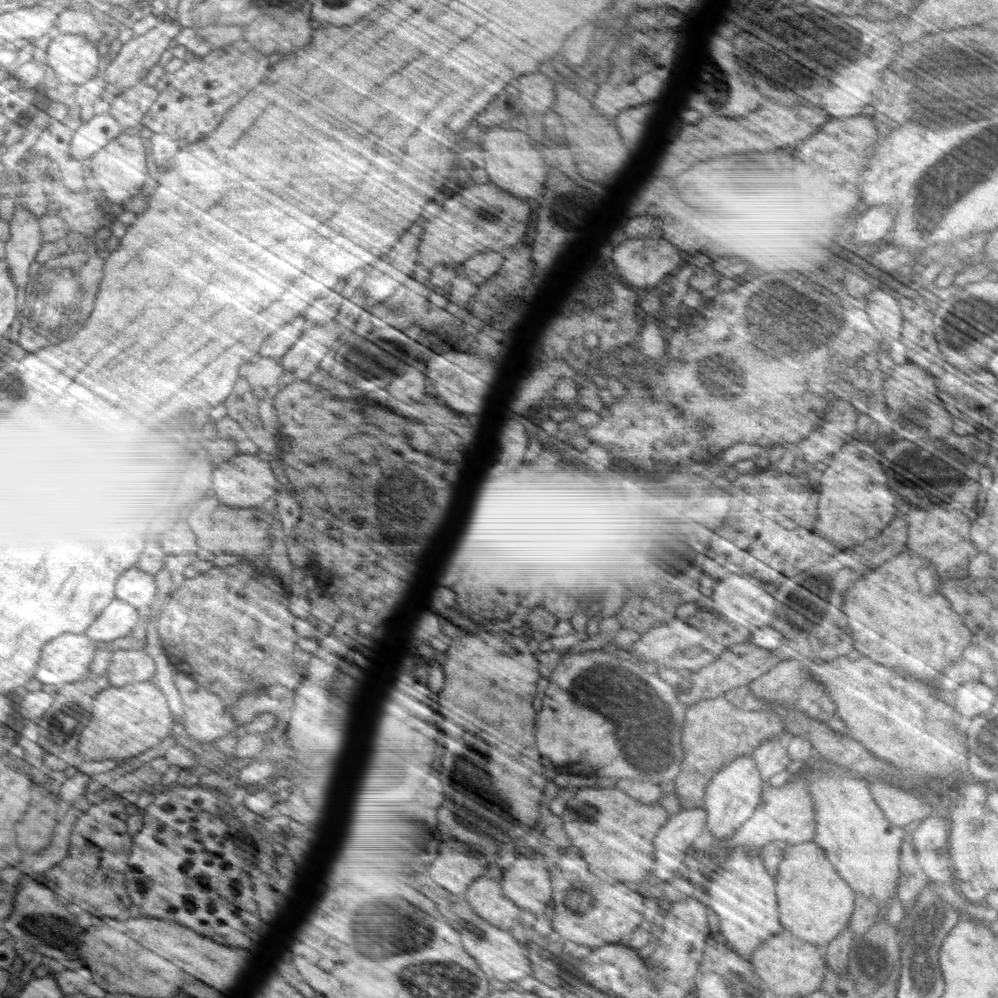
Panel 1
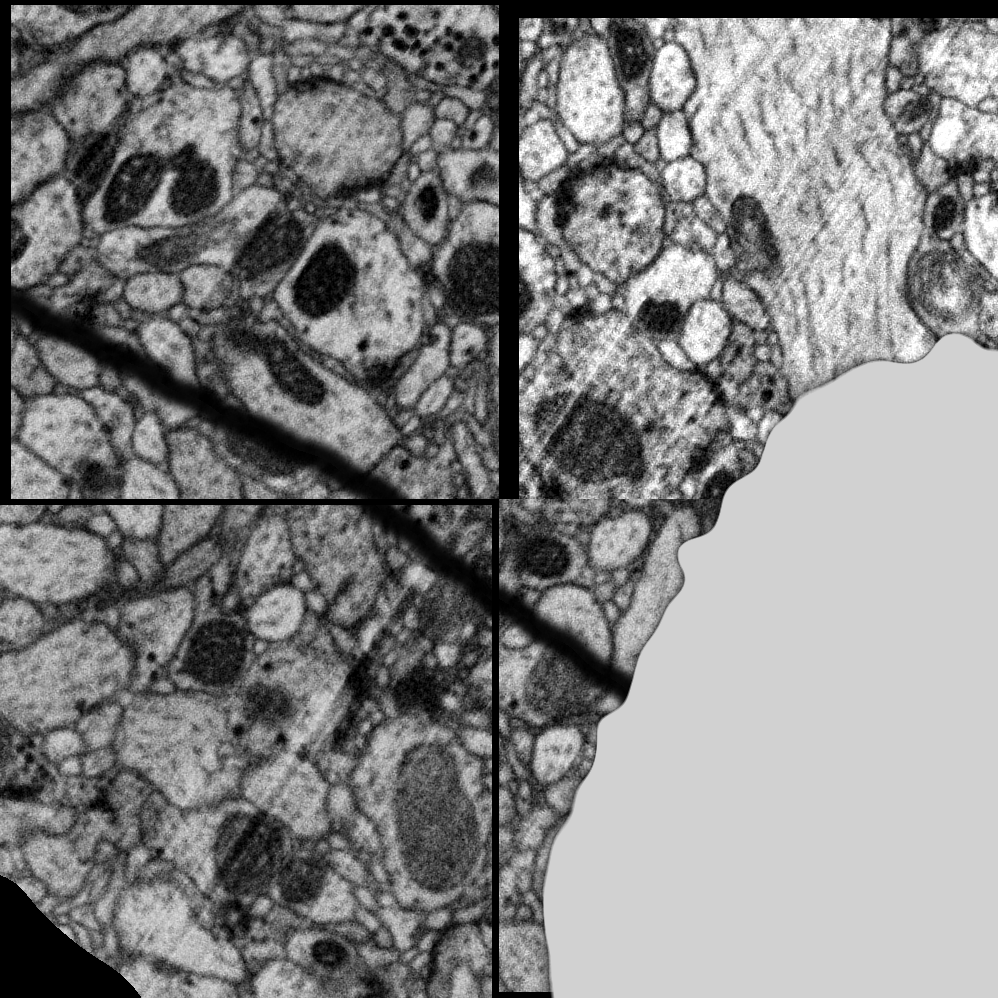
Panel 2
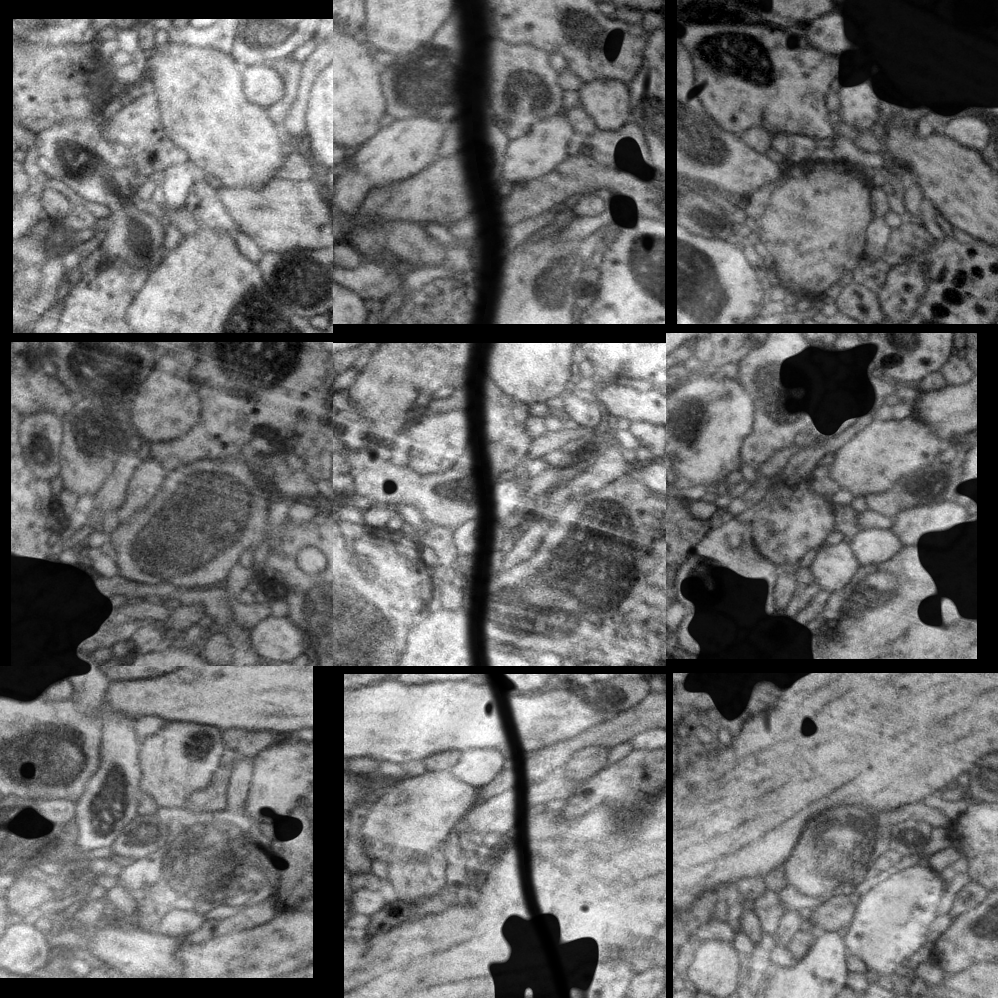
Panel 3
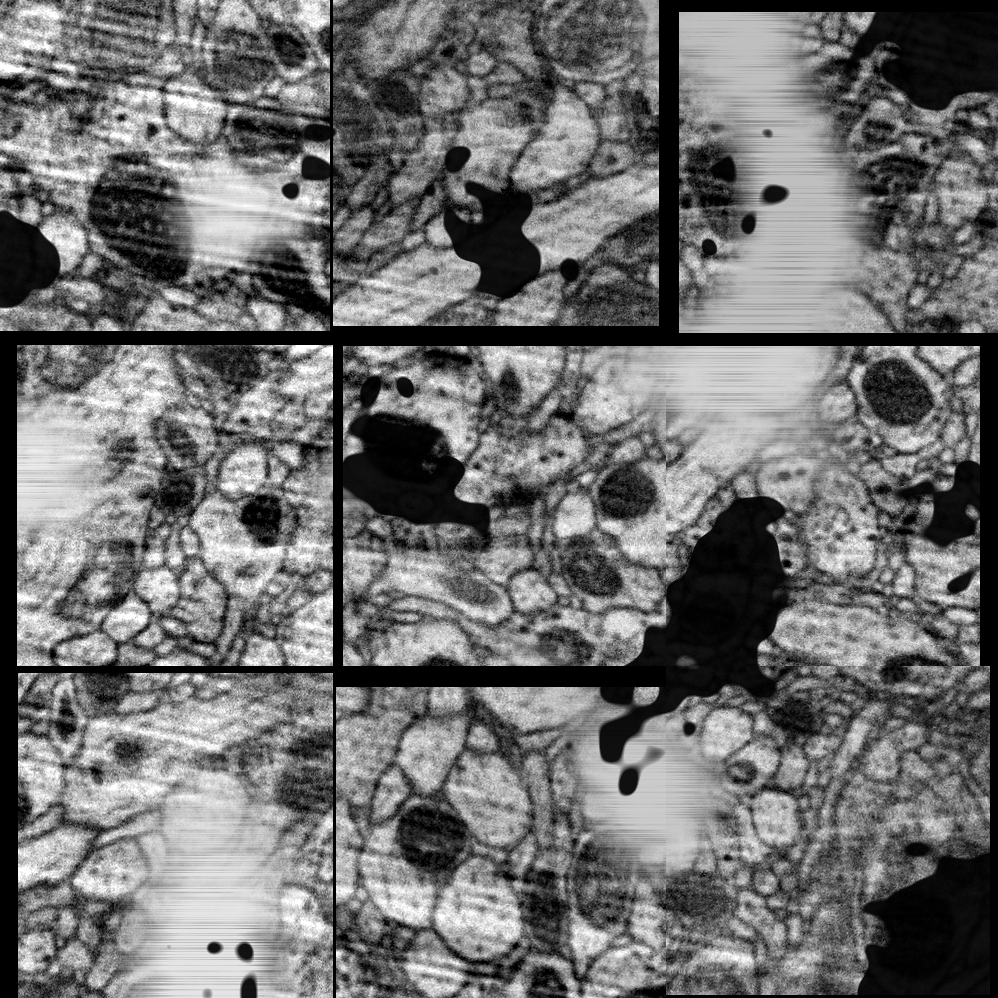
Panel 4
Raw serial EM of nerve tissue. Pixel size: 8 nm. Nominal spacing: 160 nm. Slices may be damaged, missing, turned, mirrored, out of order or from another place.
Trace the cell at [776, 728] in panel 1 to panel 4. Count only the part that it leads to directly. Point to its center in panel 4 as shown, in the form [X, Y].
[997, 286]

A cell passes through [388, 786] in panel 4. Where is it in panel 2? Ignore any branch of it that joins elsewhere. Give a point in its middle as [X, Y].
[148, 441]

